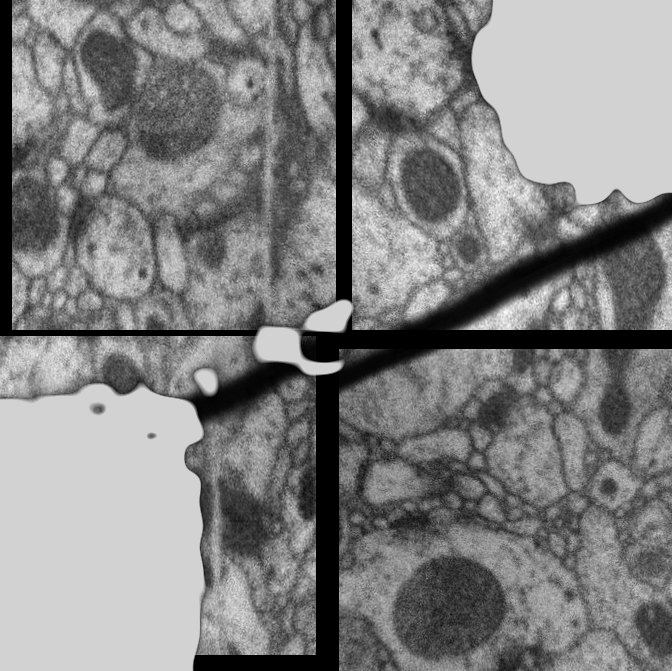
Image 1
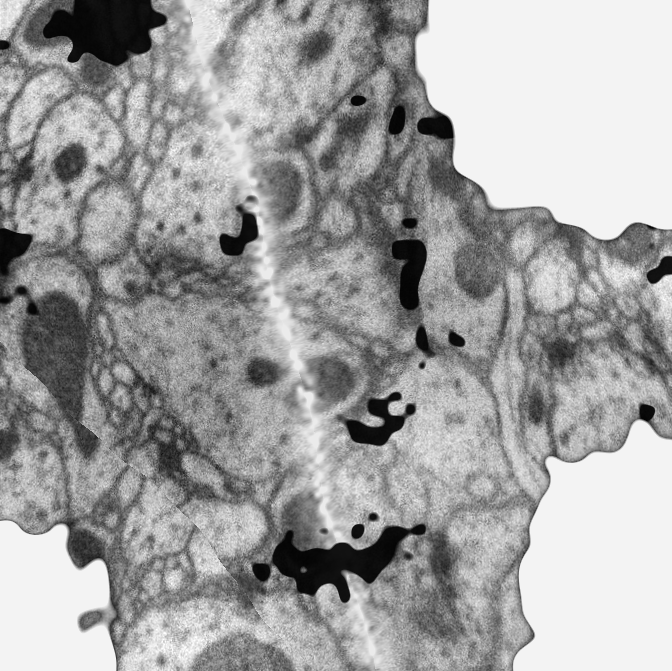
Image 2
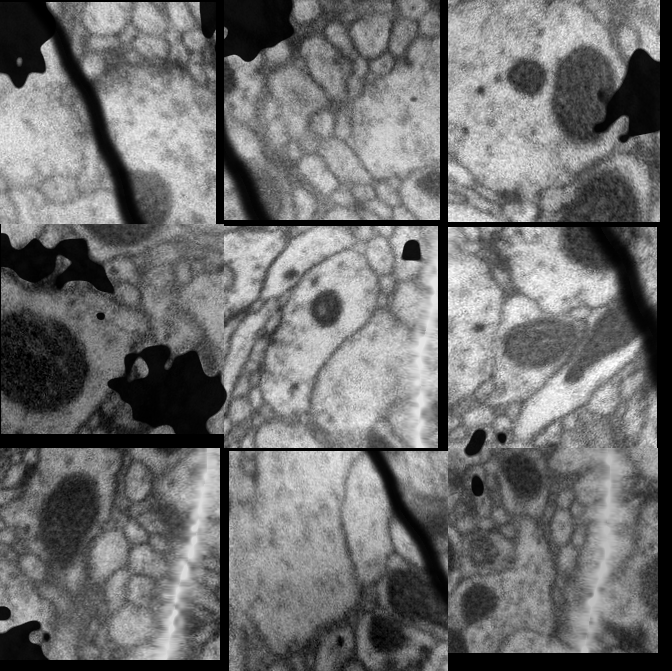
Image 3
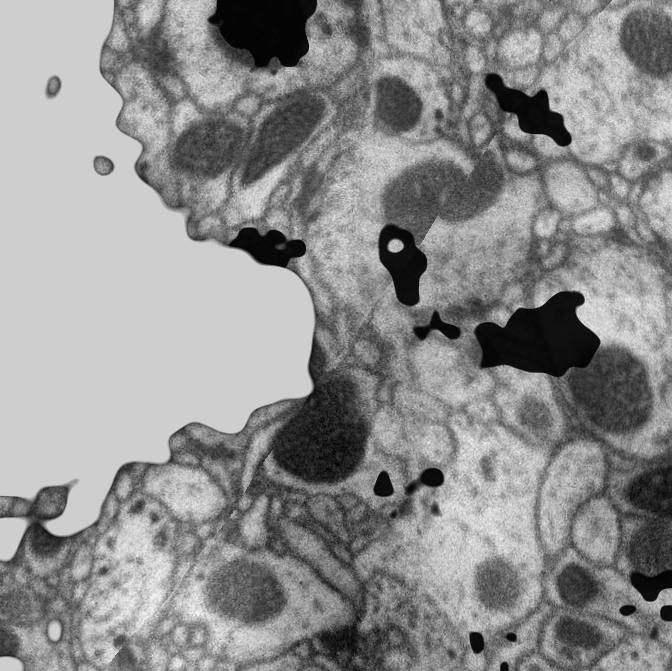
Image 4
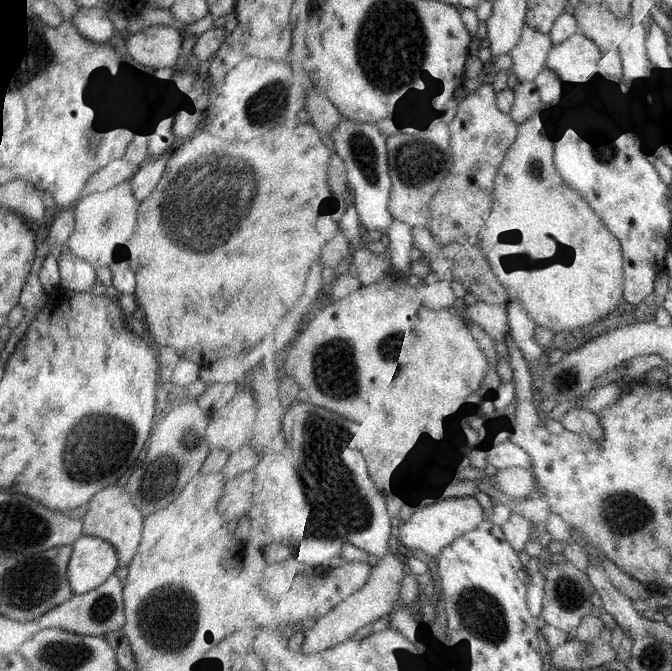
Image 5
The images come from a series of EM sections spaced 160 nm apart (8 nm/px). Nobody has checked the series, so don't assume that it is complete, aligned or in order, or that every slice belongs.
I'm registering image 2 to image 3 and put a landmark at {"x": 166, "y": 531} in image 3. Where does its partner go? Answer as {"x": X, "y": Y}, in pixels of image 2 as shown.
{"x": 143, "y": 377}

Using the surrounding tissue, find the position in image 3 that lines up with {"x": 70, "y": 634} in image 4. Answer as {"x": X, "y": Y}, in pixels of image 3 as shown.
{"x": 562, "y": 597}

